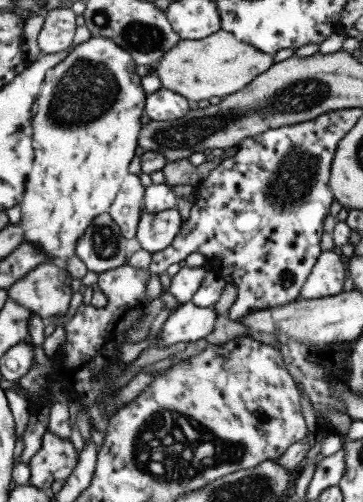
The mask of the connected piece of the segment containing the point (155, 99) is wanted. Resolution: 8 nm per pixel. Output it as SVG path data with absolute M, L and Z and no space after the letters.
M162 88L154 93L148 93L145 111L148 117L155 121L173 121L184 116L190 109L190 102L181 94Z

